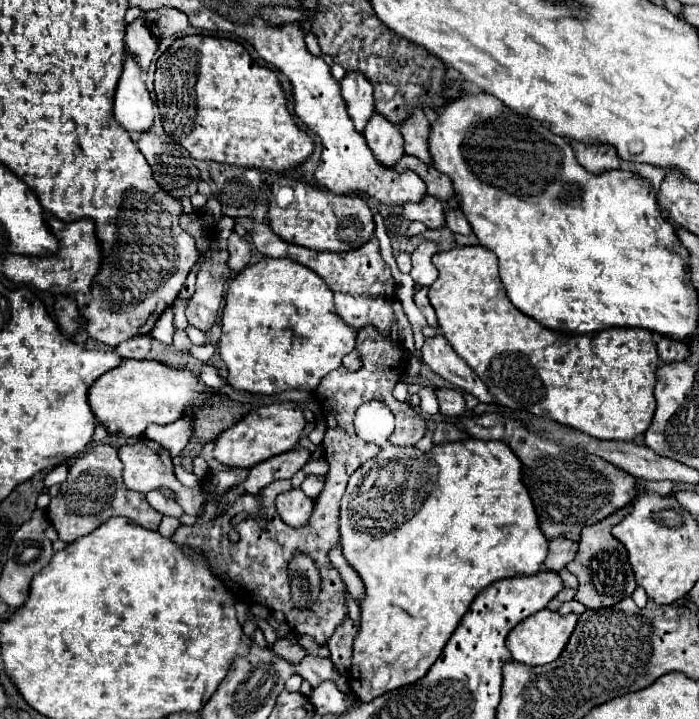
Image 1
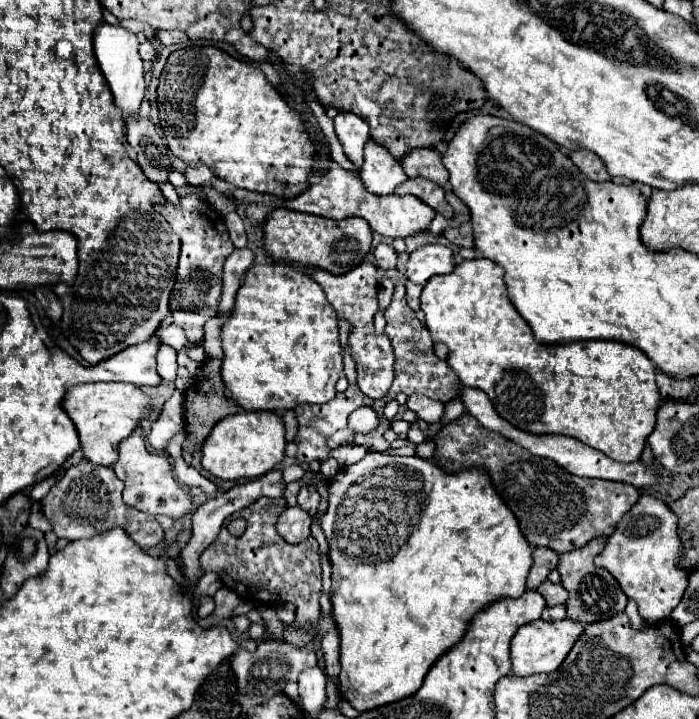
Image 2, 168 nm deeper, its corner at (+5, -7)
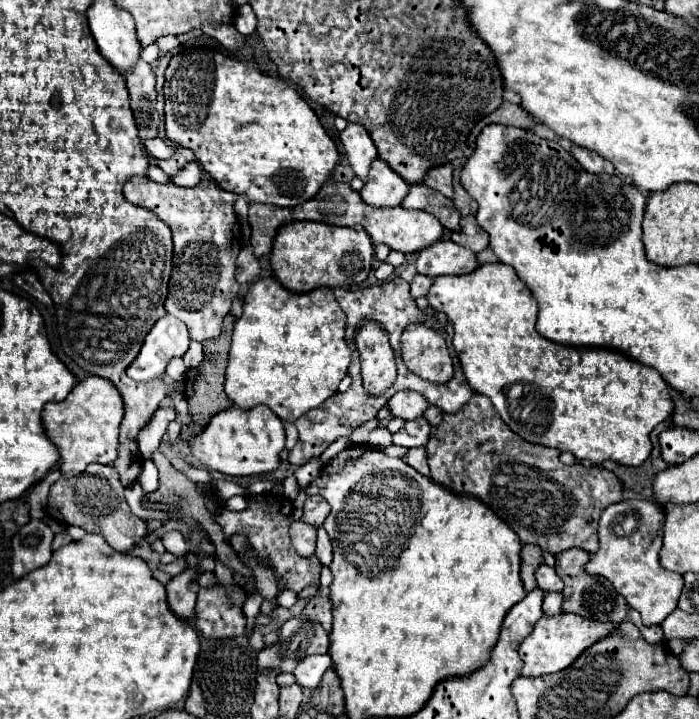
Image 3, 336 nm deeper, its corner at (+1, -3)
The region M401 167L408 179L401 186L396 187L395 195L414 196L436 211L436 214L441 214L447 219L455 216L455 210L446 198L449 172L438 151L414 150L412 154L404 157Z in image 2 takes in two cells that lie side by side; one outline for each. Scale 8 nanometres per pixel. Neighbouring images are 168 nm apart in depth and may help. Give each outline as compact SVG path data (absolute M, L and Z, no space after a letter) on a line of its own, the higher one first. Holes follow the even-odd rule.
M414 150L412 154L404 157L401 167L407 174L407 178L423 178L436 183L440 188L449 187L449 172L443 164L442 155L436 150Z
M408 178L394 191L398 196L414 196L426 206L431 207L436 214L441 214L447 219L455 216L455 210L449 205L446 198L446 189L440 188L436 183L429 182L423 178Z

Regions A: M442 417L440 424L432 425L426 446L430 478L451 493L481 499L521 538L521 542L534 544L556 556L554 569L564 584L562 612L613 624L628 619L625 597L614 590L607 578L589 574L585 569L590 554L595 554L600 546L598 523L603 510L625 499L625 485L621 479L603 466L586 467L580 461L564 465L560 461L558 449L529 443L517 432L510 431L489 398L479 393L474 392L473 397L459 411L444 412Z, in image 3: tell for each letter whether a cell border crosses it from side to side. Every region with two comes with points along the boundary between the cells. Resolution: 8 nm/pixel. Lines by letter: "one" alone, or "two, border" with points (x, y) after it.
A: two, border (589, 554), (578, 546), (572, 546), (555, 555)

